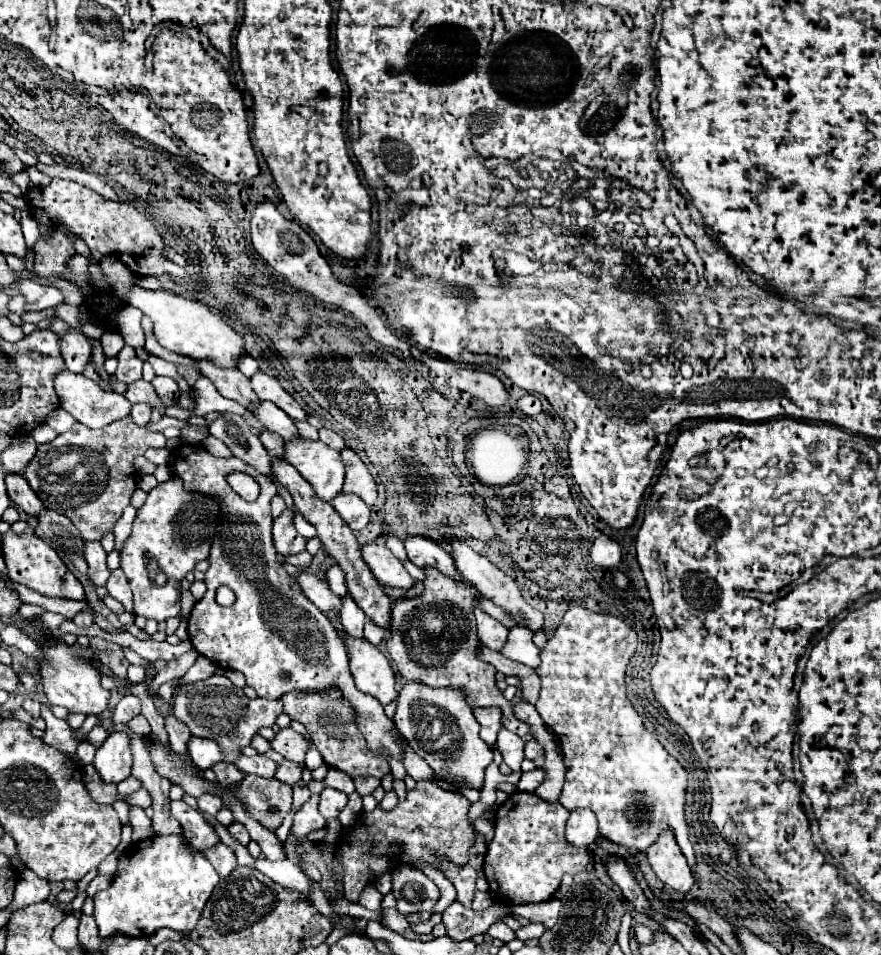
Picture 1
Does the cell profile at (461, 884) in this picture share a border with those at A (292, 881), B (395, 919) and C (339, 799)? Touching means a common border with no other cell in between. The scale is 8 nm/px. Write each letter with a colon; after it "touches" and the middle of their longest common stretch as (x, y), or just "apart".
A: apart
B: apart
C: apart

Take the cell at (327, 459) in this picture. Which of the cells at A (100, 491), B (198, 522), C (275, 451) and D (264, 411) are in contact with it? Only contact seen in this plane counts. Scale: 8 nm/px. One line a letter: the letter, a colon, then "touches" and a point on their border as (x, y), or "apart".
A: apart
B: apart
C: touches (285, 449)
D: touches (293, 440)

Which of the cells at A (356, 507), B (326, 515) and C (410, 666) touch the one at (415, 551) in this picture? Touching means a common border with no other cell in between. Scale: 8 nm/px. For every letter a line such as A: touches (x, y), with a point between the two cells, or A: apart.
A: apart
B: apart
C: touches (443, 574)

